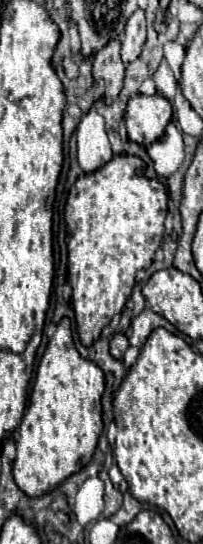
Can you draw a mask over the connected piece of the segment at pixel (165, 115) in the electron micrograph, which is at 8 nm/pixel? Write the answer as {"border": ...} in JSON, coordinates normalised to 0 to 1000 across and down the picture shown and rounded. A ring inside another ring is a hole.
{"border":[[[670,173],[621,195],[621,235],[650,261],[729,272],[798,254],[818,228],[847,221],[847,191],[788,176]]]}

